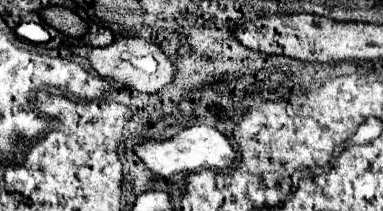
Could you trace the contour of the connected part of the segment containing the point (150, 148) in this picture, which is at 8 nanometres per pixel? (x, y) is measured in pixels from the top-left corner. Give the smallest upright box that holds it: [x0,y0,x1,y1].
[133,125,235,177]

